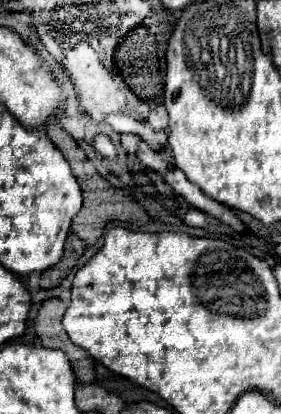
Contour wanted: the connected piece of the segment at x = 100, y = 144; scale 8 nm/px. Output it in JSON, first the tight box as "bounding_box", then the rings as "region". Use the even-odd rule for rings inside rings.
{"bounding_box":[94,133,118,161],"region":[[[98,133],[98,135],[94,137],[94,149],[98,151],[98,155],[102,155],[102,157],[106,157],[106,159],[116,161],[116,157],[118,157],[116,147],[114,147],[114,143],[110,141],[110,137],[108,137],[106,133]]]}

